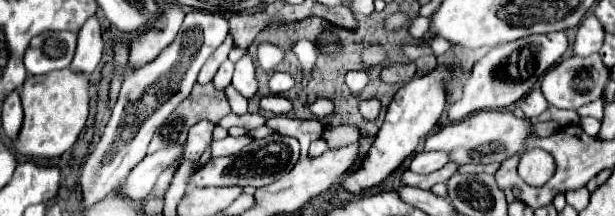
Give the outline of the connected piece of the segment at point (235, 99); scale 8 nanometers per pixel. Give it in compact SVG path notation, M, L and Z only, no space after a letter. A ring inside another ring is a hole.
M229 84L229 86L225 88L225 94L227 94L227 100L229 100L231 110L233 110L235 114L245 114L245 112L247 112L247 98L245 98L243 94L239 94L233 84Z

